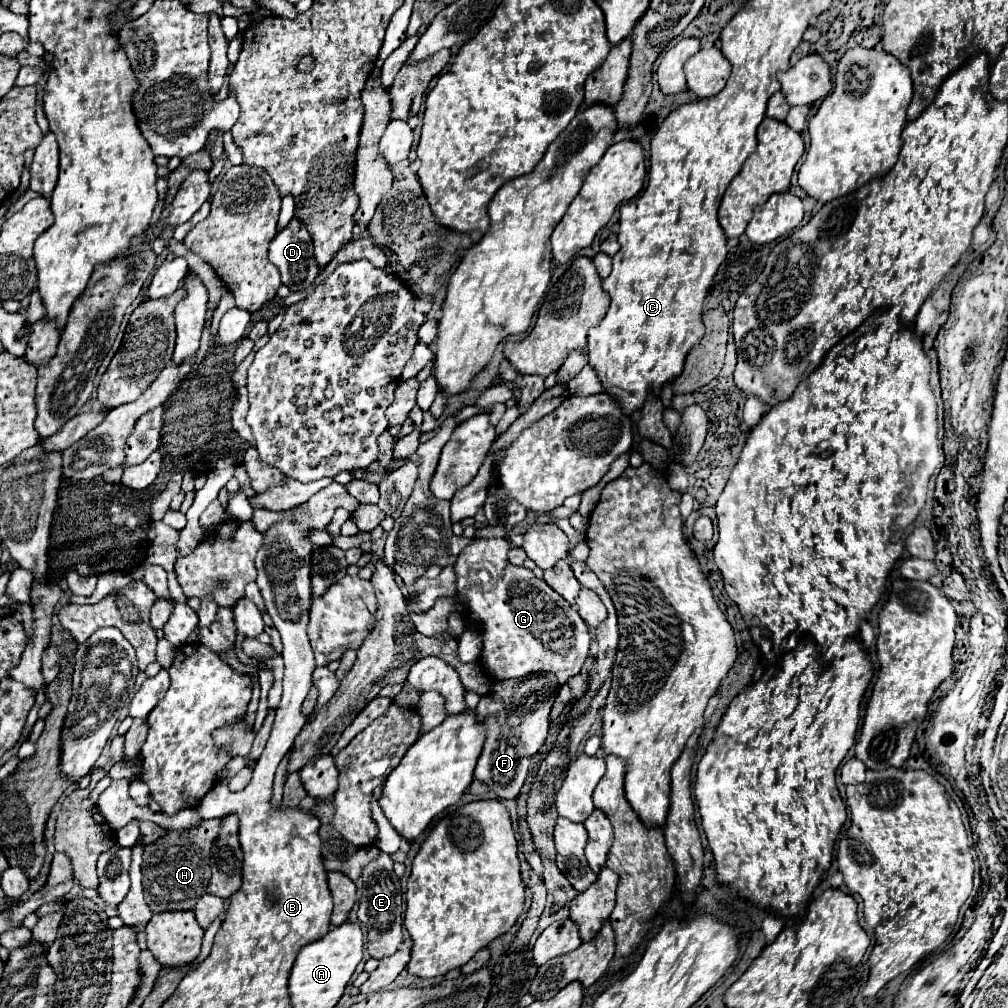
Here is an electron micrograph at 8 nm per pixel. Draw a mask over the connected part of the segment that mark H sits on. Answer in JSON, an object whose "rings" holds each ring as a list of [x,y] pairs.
{"rings":[[[221,819],[203,821],[195,829],[169,831],[169,835],[151,843],[143,851],[143,893],[153,913],[193,911],[195,903],[207,893],[211,879],[211,847],[219,837]]]}

